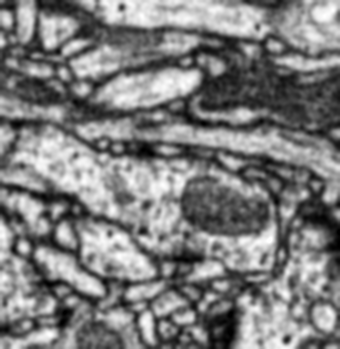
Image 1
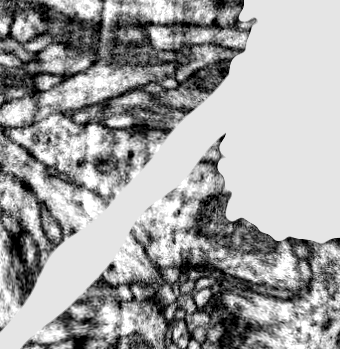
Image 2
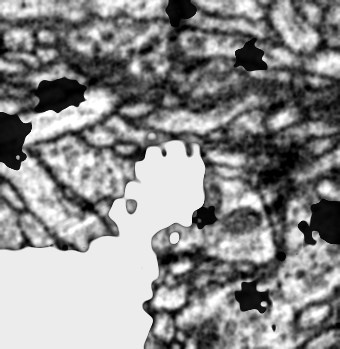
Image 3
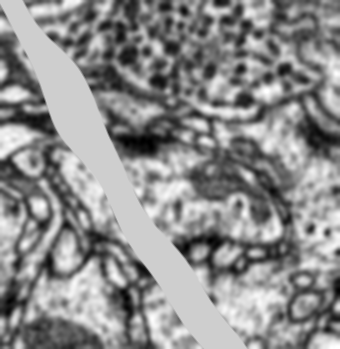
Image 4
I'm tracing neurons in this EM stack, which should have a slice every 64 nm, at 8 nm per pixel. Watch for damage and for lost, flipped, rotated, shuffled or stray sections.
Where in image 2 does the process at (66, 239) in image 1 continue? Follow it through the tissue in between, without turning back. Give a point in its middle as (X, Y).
(54, 232)

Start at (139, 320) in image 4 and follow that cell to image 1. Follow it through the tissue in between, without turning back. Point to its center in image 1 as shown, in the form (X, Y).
(168, 331)

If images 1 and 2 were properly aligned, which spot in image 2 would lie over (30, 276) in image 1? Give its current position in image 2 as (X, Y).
(15, 266)

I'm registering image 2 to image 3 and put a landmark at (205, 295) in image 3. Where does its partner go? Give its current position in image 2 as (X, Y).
(211, 300)

